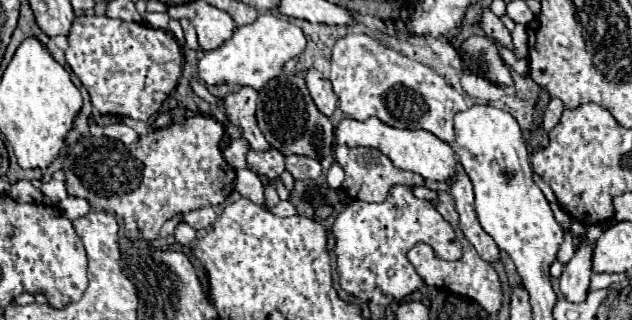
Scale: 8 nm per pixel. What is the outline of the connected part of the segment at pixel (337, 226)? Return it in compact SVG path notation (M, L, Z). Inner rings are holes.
M392 186L390 196L380 204L368 204L350 200L344 210L334 218L332 234L336 236L336 262L340 274L340 286L346 294L374 304L390 304L424 286L406 254L418 242L432 246L440 260L458 260L462 246L452 226L440 216L440 212L428 200L420 200L412 194L410 186ZM390 270L396 274L390 278Z

